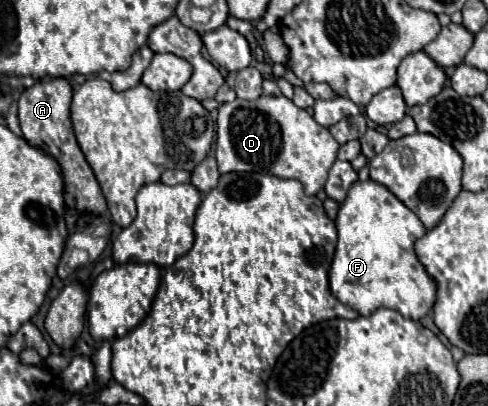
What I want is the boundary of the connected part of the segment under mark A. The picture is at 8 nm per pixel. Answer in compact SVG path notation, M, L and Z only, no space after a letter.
M48 79L48 81L34 83L32 87L24 89L18 99L20 127L24 129L24 139L30 145L42 149L44 153L52 155L58 161L64 175L66 205L70 209L76 209L78 213L104 215L108 211L106 199L74 137L74 129L70 121L70 103L72 103L72 85L66 79Z

